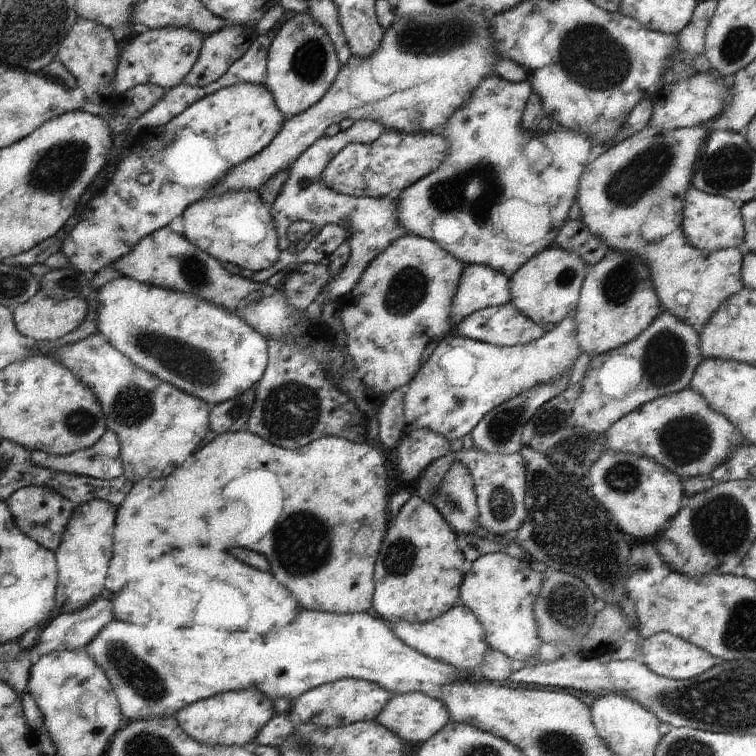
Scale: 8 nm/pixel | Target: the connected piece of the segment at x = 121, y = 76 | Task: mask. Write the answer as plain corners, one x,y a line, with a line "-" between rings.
164,27
135,34
121,44
116,76
112,80
114,92
119,96
136,85
156,84
166,89
179,85
192,70
202,47
202,34
190,28

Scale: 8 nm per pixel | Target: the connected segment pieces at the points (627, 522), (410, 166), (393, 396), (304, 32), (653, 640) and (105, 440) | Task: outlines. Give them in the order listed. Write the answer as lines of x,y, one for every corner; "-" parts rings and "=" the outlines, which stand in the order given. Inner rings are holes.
606,450
588,470
588,478
590,492
610,512
616,526
641,541
653,540
684,504
682,479
646,456
=
385,128
382,136
370,146
347,144
324,168
320,182
338,194
355,197
387,197
390,192
404,190
434,172
448,154
448,140
437,132
396,132
=
401,386
389,393
384,404
377,409
379,424
379,440
384,448
394,448
405,429
404,414
402,414
402,398
408,386
=
294,14
282,24
268,52
264,86
274,97
284,118
306,112
328,92
339,73
340,60
326,31
308,14
=
660,633
642,641
642,663
660,676
691,679
718,666
722,660
699,646
670,633
=
110,429
102,434
102,438
92,448
66,456
30,451
30,460
40,468
64,474
79,474
102,480
112,480
124,475
120,442
118,436

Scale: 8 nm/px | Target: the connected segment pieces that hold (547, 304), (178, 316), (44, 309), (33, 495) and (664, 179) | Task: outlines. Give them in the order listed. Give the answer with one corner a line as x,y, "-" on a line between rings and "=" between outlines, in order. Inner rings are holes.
548,247
530,260
511,278
511,302
528,320
540,326
554,326
572,314
578,304
587,264
575,252
=
124,275
114,278
112,282
95,282
91,288
98,290
97,332
138,368
169,382
186,394
213,406
238,398
263,378
269,359
266,339
238,314
232,314
226,308
198,296
146,286
=
84,298
28,300
11,309
16,328
38,342
52,342
76,330
84,322
88,303
=
29,486
18,489
5,501
20,532
23,532
50,552
56,552
58,544
62,540
64,528
73,515
72,512
77,508
77,506
74,506
74,502
70,502
67,498
45,486
=
701,125
662,131
646,126
637,134
612,145
606,152
592,159
580,176
576,194
576,202
581,210
580,219
588,232
602,240
609,250
622,254
632,252
640,256
650,270
650,280
654,284
654,292
660,300
662,310
686,322
698,334
712,318
712,314
730,296
744,288
741,280
742,249
731,248
714,252
698,250
687,243
682,230
684,195
690,188
695,164
708,138
709,129
709,126
-
680,292
692,294
692,300
688,304
679,304
676,298

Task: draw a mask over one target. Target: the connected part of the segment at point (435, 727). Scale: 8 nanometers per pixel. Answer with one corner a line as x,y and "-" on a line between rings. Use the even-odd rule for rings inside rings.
411,692
394,694
375,721
394,732
404,742
407,740
408,742
426,742
448,724
450,715
446,705
440,699
421,692

